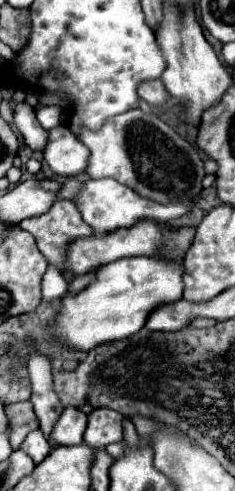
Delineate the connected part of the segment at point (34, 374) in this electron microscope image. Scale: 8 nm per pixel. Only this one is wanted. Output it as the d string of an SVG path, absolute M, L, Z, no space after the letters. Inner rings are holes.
M31 352L31 356L29 356L29 378L31 378L31 386L33 386L31 402L35 406L35 414L41 422L43 434L49 438L53 422L63 412L63 404L53 390L51 360L45 354Z

